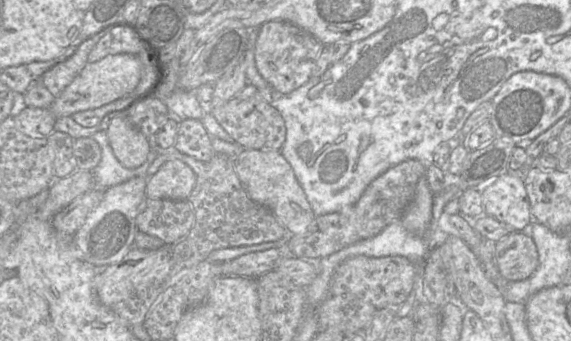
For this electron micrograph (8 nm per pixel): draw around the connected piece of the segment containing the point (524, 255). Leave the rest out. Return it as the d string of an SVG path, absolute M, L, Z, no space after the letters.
M511 232L495 243L496 265L507 281L530 277L539 266L537 247L524 232Z

